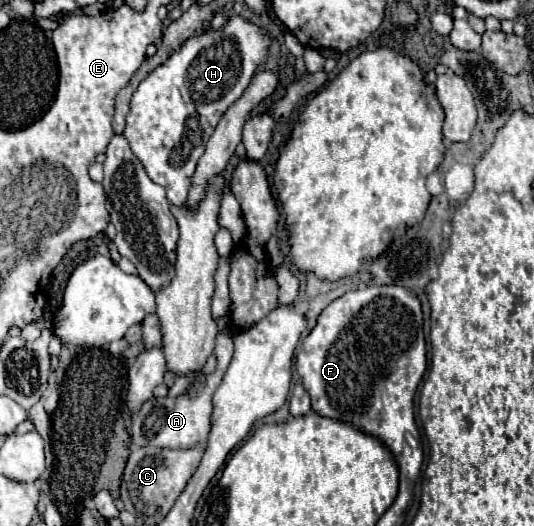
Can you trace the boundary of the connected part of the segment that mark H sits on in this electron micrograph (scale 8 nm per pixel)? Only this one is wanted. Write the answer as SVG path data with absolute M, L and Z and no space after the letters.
M232 16L220 30L204 30L200 36L188 38L178 52L174 52L164 64L152 70L136 88L130 102L130 114L126 116L124 138L148 172L150 180L166 188L166 196L172 204L180 206L186 200L190 176L194 174L198 158L204 154L208 138L212 136L224 112L244 94L258 66L266 62L272 40L274 38L268 30L262 30L246 18Z

